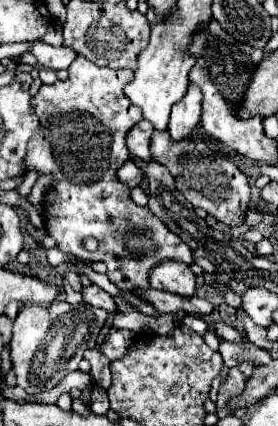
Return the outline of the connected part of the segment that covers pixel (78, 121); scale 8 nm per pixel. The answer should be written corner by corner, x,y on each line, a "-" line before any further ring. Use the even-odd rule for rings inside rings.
77,56
75,62
69,66
67,80
63,82
57,80
51,86
43,84
39,92
33,96
33,106
41,122
41,132
35,134
35,138
31,138
31,146
27,152
29,170
53,174
53,184
47,190
43,204
47,234
53,236
57,248
67,254
73,254
81,260
105,262
109,280
121,290
131,290
135,286
149,286
147,266
151,266
151,262
155,264
161,262
163,258
179,260
185,264
193,262
191,248
177,234
167,230
167,226
163,226
163,222
159,222
159,218
155,218
155,214
151,214
147,206
145,208
137,206
129,198
127,186
123,186
121,182
113,182
117,180
115,178
117,166
123,166
123,162
129,158
129,150
125,146
125,134
127,130
131,130
131,126
135,126
143,118
141,110
135,108
129,102
129,98
123,94
123,86
131,82
131,78
133,70
113,70
107,66
97,66
91,60
-
87,236
93,236
99,242
95,252
85,250
83,240
-
147,252
151,252
153,258
129,258
129,256
145,256

